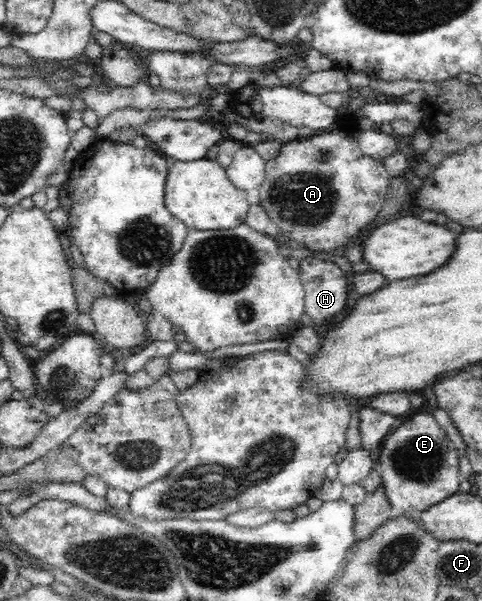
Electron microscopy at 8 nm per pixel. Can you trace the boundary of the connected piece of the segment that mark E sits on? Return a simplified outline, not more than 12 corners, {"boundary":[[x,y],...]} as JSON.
{"boundary":[[431,412],[375,457],[392,519],[460,490],[460,453]]}

